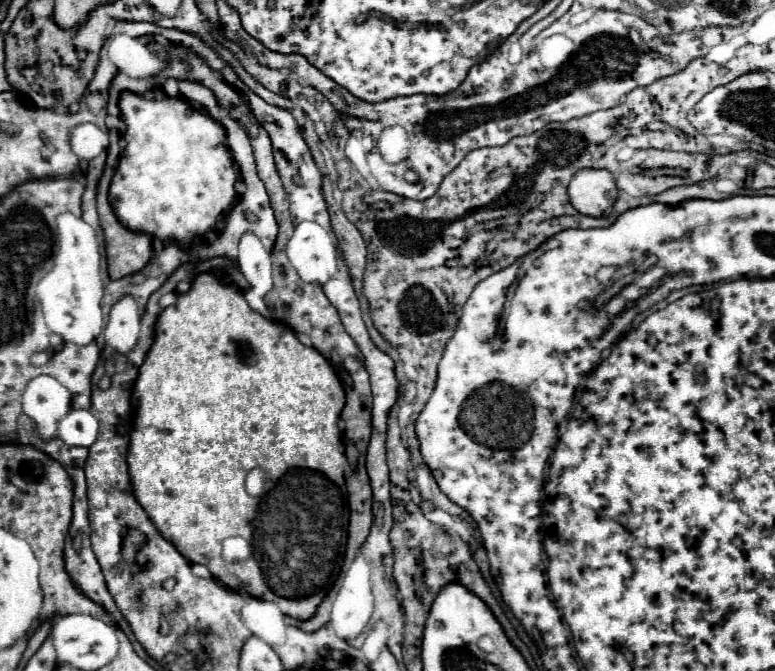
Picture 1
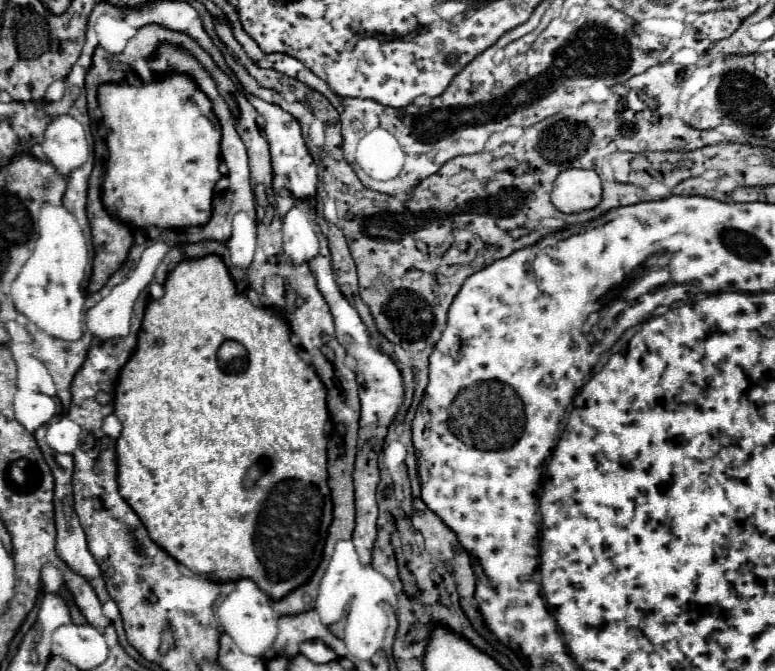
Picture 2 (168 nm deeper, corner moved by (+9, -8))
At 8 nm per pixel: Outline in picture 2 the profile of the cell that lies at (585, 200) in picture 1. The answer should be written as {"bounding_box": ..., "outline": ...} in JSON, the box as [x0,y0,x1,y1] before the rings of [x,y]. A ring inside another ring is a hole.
{"bounding_box":[551,169,601,213],"outline":[[[567,169],[557,175],[551,203],[563,213],[581,213],[601,203],[601,179],[595,171]]]}

